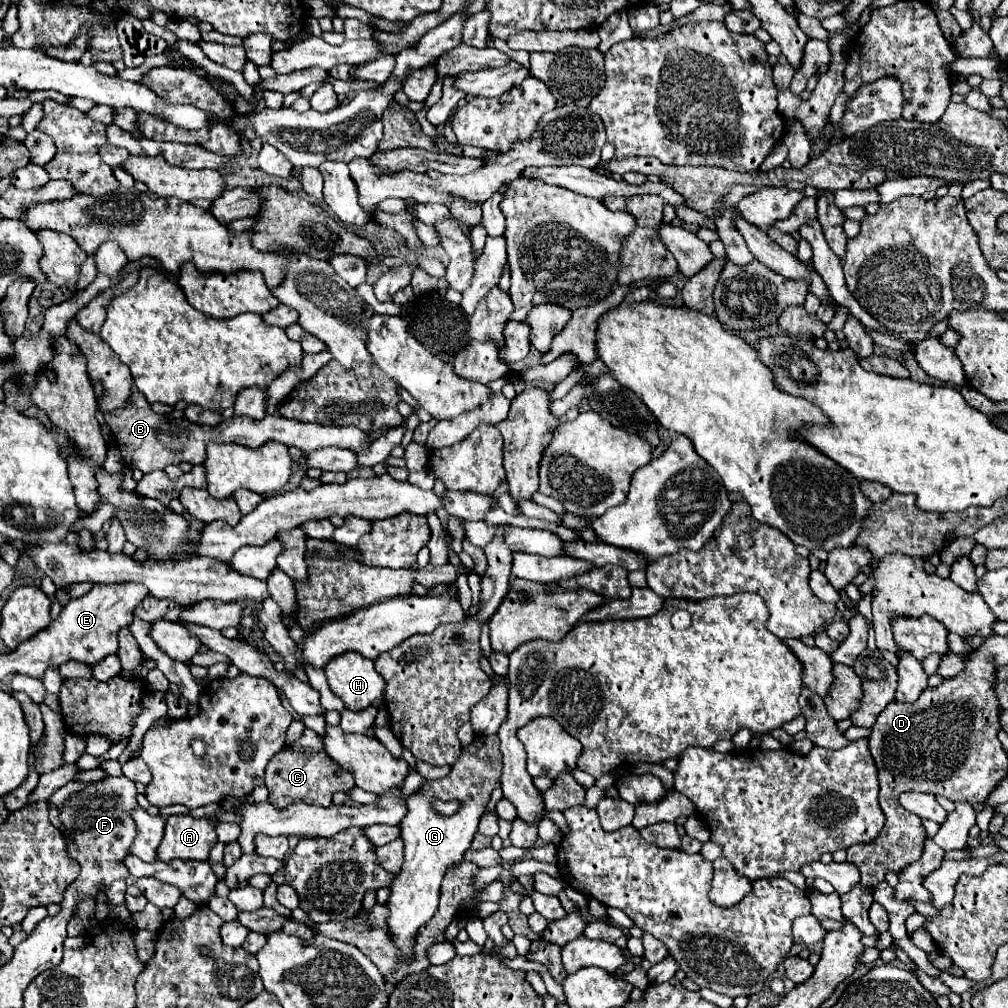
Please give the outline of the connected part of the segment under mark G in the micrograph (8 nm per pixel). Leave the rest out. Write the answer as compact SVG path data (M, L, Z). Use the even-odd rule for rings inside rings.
M488 735L464 747L462 755L444 779L426 779L424 785L408 797L408 815L400 823L400 837L406 845L404 867L400 875L394 877L390 885L392 895L388 899L388 929L396 939L398 947L402 947L404 955L412 957L412 945L418 927L434 917L438 909L440 883L446 875L446 869L462 861L464 851L470 847L472 837L478 829L478 821L490 801L490 795L500 785L500 771L502 753L498 749L498 735ZM436 801L454 801L458 803L458 809L452 815L440 815L434 809Z

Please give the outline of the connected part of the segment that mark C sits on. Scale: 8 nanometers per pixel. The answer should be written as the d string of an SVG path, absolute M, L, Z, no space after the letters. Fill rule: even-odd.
M310 729L302 733L290 747L282 749L268 761L266 767L266 787L270 791L268 801L274 807L288 807L288 803L304 801L312 805L328 807L332 805L332 795L338 791L350 791L354 787L354 775L344 771L326 751L322 737Z

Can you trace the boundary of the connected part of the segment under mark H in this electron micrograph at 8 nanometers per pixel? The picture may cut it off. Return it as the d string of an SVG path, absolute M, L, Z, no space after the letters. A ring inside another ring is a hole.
M354 651L332 659L332 663L324 667L324 673L332 693L338 695L350 711L362 711L376 701L384 701L384 677L374 669L374 661L368 661Z

